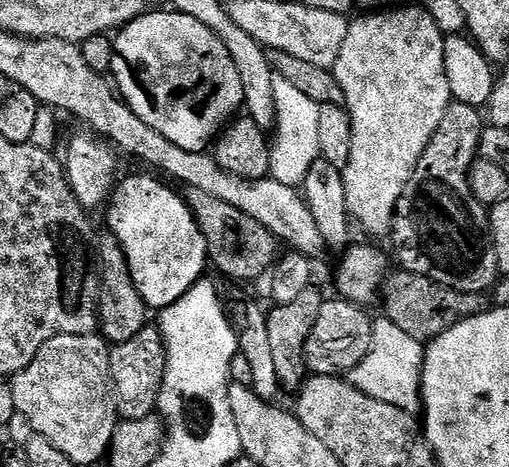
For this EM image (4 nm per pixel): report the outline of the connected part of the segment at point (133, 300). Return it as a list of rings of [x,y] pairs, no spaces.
[[[104,227],[90,245],[91,252],[99,265],[100,274],[100,328],[105,341],[112,345],[124,343],[148,324],[150,310],[148,304],[142,299],[138,287],[132,278],[132,272],[128,266],[126,255],[122,251],[122,243],[112,233],[112,230]]]

